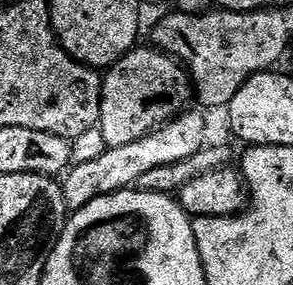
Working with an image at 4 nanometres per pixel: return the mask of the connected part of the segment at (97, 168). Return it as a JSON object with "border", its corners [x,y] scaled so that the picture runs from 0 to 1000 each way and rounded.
{"border":[[[631,386],[597,418],[546,435],[529,460],[444,509],[372,516],[369,530],[348,537],[348,551],[331,551],[324,565],[256,575],[212,628],[218,702],[235,744],[273,740],[334,691],[440,667],[464,646],[471,621],[485,621],[485,607],[512,607],[512,593],[539,593],[539,579],[594,579],[676,537],[676,523],[703,502],[696,418],[676,393],[655,386]]]}

